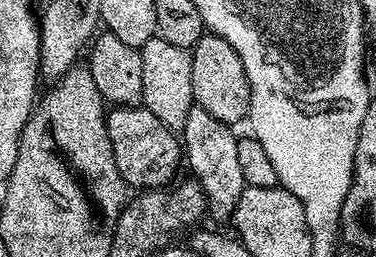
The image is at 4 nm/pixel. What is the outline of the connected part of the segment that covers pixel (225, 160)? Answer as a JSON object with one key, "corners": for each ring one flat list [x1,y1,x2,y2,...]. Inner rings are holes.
{"corners":[[192,107,189,111,189,119,185,119,185,127,181,131,186,168,187,165,191,168,190,176,199,182,207,196,210,216,230,218,237,207,237,199,241,199,245,188,237,160,239,137,235,132,232,126,221,123,221,119,213,119,209,111,198,107]]}

